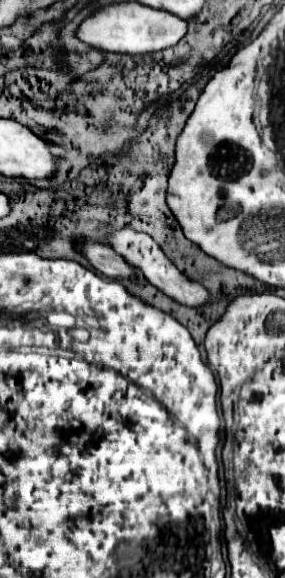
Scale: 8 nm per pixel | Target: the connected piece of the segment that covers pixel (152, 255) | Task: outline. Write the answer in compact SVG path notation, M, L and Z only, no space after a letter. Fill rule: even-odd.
M121 229L121 231L117 231L117 233L113 233L113 235L109 237L109 245L111 245L119 255L123 255L125 261L129 261L129 265L137 267L137 269L147 277L149 283L153 283L157 289L161 289L167 297L175 299L177 303L187 305L187 307L203 307L203 305L209 303L209 291L207 291L201 283L187 279L187 277L165 257L165 253L159 249L159 245L157 245L149 235L137 233L137 231L131 231L131 229Z

